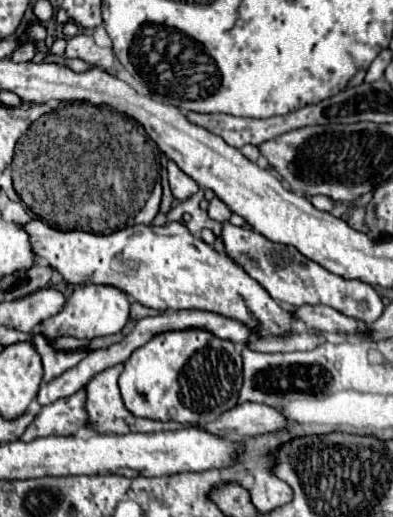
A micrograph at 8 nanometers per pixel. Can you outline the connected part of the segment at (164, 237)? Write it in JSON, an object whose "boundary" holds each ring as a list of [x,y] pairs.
{"boundary":[[[32,219],[28,223],[22,225],[22,229],[30,235],[30,245],[32,245],[32,253],[40,259],[46,259],[48,265],[62,277],[62,281],[70,283],[70,285],[86,285],[86,283],[96,283],[96,285],[108,285],[108,287],[116,287],[120,291],[124,291],[128,297],[136,299],[138,303],[146,305],[146,307],[152,307],[152,309],[158,309],[158,311],[164,311],[164,309],[184,309],[184,307],[196,307],[196,309],[204,309],[204,311],[216,311],[220,315],[232,315],[232,319],[244,319],[244,323],[260,323],[260,327],[264,327],[264,331],[268,331],[268,335],[264,337],[270,337],[270,335],[284,335],[286,331],[290,331],[290,323],[294,321],[292,319],[292,311],[288,309],[282,309],[270,295],[268,291],[264,291],[264,287],[260,287],[260,283],[256,283],[254,279],[248,279],[248,275],[244,275],[244,271],[240,271],[240,267],[236,267],[236,263],[232,263],[232,259],[228,259],[224,253],[216,253],[210,245],[206,245],[202,239],[194,237],[184,223],[178,223],[178,221],[172,221],[172,223],[166,223],[162,227],[154,227],[154,225],[132,225],[132,227],[124,227],[120,231],[114,231],[110,235],[94,235],[94,233],[88,233],[88,231],[58,231],[54,227],[50,227],[48,223],[44,223],[42,219]]]}

